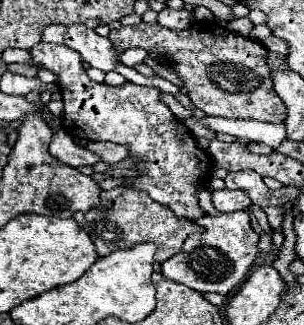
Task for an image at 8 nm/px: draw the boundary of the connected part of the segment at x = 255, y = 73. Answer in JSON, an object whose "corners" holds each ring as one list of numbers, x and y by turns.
{"corners":[[139,23,109,33,113,49,119,53,141,47,147,53,163,57,181,77,189,99,205,115,229,119,257,119,279,123,287,117,281,97,273,91,271,69,267,67,267,49,259,41,235,35,219,23,193,23,191,29,165,29,159,23]]}

